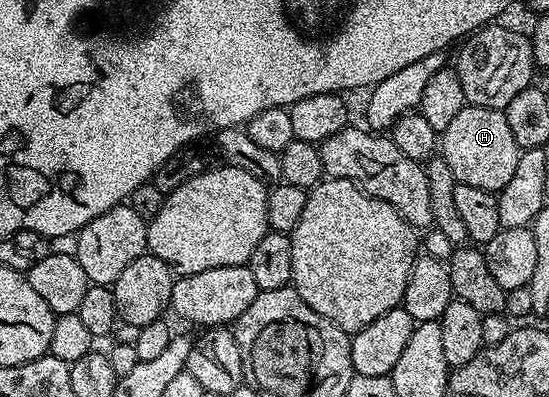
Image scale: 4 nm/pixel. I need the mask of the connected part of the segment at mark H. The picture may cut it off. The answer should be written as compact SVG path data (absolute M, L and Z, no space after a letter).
M467 104L453 118L453 123L441 131L441 155L445 163L449 163L449 171L453 171L456 182L469 187L481 187L481 191L498 194L505 183L509 183L517 168L520 152L502 109Z

